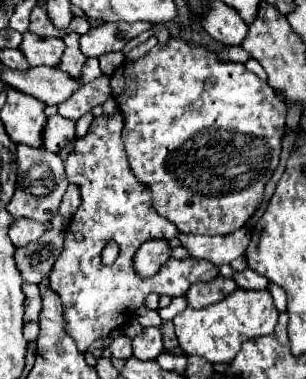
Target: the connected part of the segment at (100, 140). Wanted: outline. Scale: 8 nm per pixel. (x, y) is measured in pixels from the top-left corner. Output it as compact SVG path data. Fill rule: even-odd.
M123 115L95 117L87 135L75 141L73 151L65 159L65 171L69 183L81 189L81 207L65 227L65 249L57 259L49 275L51 289L59 293L65 315L65 329L77 343L77 349L85 349L109 331L123 327L137 307L143 305L149 293L179 297L195 283L209 283L217 279L219 269L209 261L192 257L170 258L151 279L141 279L133 271L133 253L149 239L171 239L179 231L165 217L157 215L151 205L149 189L139 183L129 169L127 155L121 141ZM107 241L119 243L119 257L113 265L101 263L101 249Z

